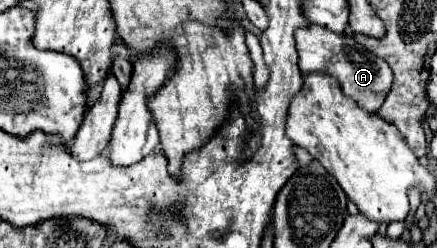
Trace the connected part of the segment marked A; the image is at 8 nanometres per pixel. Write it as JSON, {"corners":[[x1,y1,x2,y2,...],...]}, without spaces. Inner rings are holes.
{"corners":[[310,24,296,32,296,48,300,56,298,66,304,76,310,72,324,72,338,78,344,94,354,98,358,106,368,112,376,112,384,104,392,86,392,70,380,56,374,56,364,46,356,44,350,34,336,34,318,24]]}

